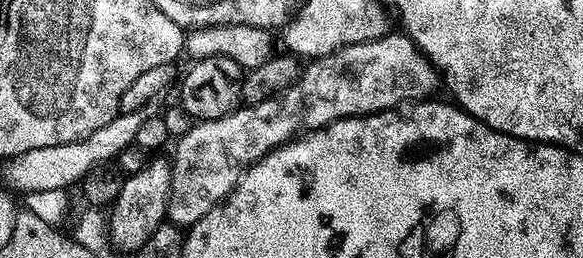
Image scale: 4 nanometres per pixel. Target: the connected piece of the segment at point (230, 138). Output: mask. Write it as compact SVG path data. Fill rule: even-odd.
M393 33L312 59L296 82L277 97L263 100L263 104L242 105L222 118L190 125L189 131L176 139L177 152L171 156L173 176L168 221L182 228L195 225L232 194L249 167L285 145L298 132L318 130L340 118L378 114L410 100L428 99L432 95L429 93L439 86L437 71L404 33Z

